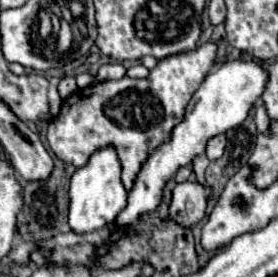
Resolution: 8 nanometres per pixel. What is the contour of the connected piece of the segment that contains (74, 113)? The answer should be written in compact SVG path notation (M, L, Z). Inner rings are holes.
M207 41L199 49L169 55L157 61L145 79L117 79L105 83L93 83L87 89L77 89L61 105L61 113L49 121L47 141L55 157L75 167L87 165L89 157L101 149L113 145L121 163L121 181L131 191L141 165L149 155L171 139L171 131L183 121L185 107L203 83L203 77L213 69L217 57L217 45Z

